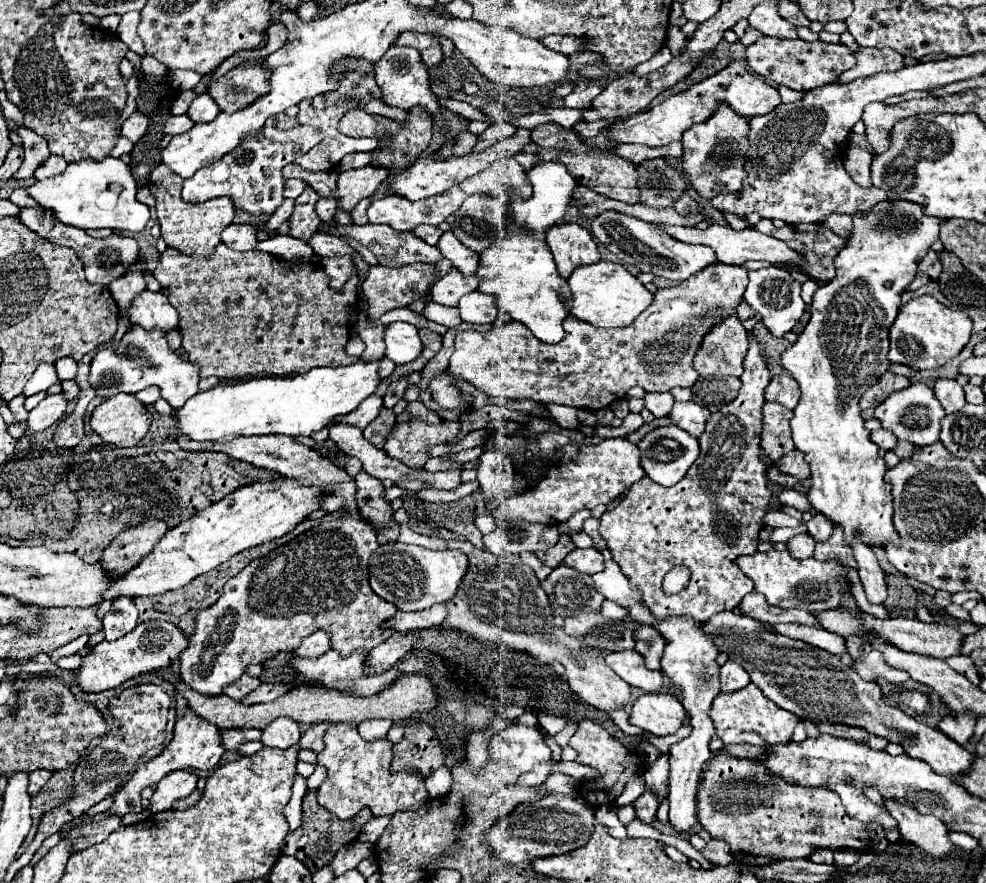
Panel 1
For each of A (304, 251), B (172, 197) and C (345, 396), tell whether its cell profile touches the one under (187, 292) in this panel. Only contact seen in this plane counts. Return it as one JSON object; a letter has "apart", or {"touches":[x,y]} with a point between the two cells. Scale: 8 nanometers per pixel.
{"A":{"touches":[281,258]},"B":{"touches":[193,254]},"C":{"touches":[290,375]}}

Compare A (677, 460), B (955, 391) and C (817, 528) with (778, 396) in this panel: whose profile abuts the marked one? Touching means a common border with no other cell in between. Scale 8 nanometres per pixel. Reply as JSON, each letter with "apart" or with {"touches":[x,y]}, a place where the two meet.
{"A":"apart","B":"apart","C":"apart"}

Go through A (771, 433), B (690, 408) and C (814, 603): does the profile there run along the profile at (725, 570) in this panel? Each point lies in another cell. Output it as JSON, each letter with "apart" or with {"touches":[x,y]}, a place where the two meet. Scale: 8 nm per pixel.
{"A":{"touches":[760,424]},"B":{"touches":[704,426]},"C":{"touches":[743,572]}}

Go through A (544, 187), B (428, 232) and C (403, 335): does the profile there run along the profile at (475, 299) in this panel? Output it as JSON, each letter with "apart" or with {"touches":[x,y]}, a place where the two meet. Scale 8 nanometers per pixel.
{"A":{"touches":[493,298]},"B":"apart","C":"apart"}

